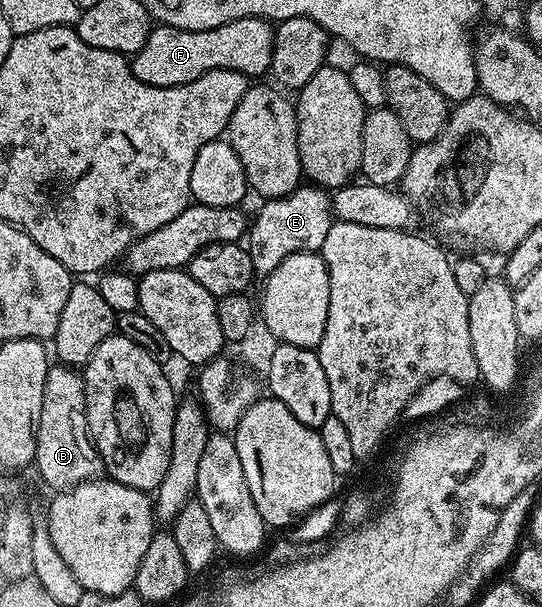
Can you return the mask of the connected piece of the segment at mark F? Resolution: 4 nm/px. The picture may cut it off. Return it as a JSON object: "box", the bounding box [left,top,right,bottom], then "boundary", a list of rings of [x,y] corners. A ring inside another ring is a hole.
{"box":[131,16,274,88],"boundary":[[[248,16],[227,22],[223,26],[215,26],[211,30],[183,30],[170,24],[158,23],[150,27],[147,42],[137,52],[132,53],[131,67],[139,82],[147,82],[147,86],[170,88],[187,82],[195,82],[204,72],[211,70],[235,70],[250,78],[261,78],[271,69],[273,57],[274,25],[261,16]]]}

